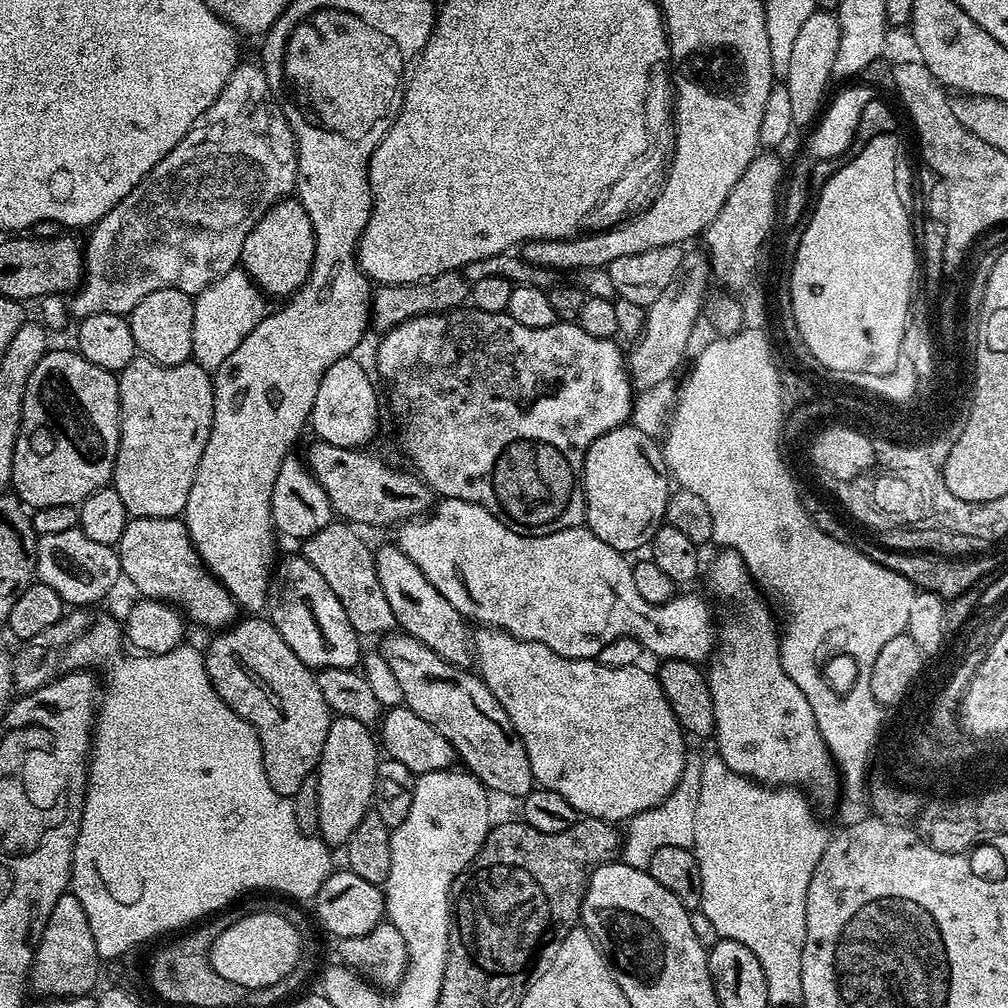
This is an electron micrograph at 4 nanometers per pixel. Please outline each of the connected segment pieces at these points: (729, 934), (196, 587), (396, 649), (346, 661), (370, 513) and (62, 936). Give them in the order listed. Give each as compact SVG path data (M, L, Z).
M711 754L712 756L707 759L704 758L701 761L700 776L699 776L699 796L697 813L694 816L694 844L693 852L698 858L699 869L702 875L702 902L700 903L700 911L706 914L706 918L710 918L710 923L714 925L714 930L718 930L718 934L721 938L726 940L733 940L734 942L742 942L742 946L747 946L754 958L758 958L759 964L762 965L762 974L766 974L766 990L768 991L768 1003L769 1005L776 1006L776 1004L794 1004L794 1006L800 1004L802 998L802 946L806 946L806 895L810 886L810 880L813 877L814 869L818 864L819 859L825 852L825 846L827 846L830 839L830 832L822 826L821 822L816 818L809 802L806 800L807 796L803 791L794 788L774 788L769 785L759 784L754 780L747 779L744 775L738 774L736 771L730 770L724 762L722 762L718 754Z
M141 516L129 519L126 530L122 530L118 551L120 571L140 591L141 597L179 606L191 623L193 620L211 630L223 630L237 619L236 599L200 561L183 519Z
M399 630L387 633L380 642L380 656L388 663L397 686L404 691L403 703L414 710L418 718L426 718L426 722L454 746L459 763L478 777L489 793L501 792L517 798L527 796L534 781L526 746L514 730L510 714L502 710L502 702L490 694L479 675L446 662L446 658L434 654L430 646L422 646L418 638Z
M303 554L288 556L277 563L272 582L268 585L267 619L286 638L286 646L298 654L306 667L319 670L322 668L356 668L360 660L360 643L362 637L350 626L342 602L334 598L326 578L310 566Z
M316 440L308 448L306 467L312 477L326 490L333 513L341 521L360 524L393 524L417 519L434 504L434 493L415 471L403 472L391 468L384 460L371 456L368 450L330 446L325 440Z
M70 890L58 898L54 910L48 919L48 925L44 927L44 933L40 939L40 945L36 947L36 953L32 959L32 971L30 973L30 988L40 998L67 998L70 996L86 996L93 990L96 984L96 975L100 972L102 961L96 953L94 946L94 934L90 934L90 922L86 922L86 910L82 910L82 902Z

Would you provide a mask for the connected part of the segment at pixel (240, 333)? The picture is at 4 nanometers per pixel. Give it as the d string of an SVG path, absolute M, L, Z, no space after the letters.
M243 270L228 272L210 286L206 286L194 300L192 360L209 370L215 370L218 366L222 366L222 362L226 362L226 358L230 358L230 354L234 354L234 350L238 350L238 346L242 346L242 338L246 338L246 334L250 334L250 330L254 330L254 326L258 326L258 322L264 319L266 315L264 303L266 303L264 293L253 282L251 276Z

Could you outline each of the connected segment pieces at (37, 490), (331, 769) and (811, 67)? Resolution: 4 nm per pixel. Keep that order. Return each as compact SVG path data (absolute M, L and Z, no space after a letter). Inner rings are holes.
M56 348L44 355L42 362L34 366L30 382L26 382L26 394L20 419L20 433L14 446L11 491L29 509L46 506L79 506L99 488L109 487L120 441L120 382L115 372L107 372L102 366L94 366L78 350Z
M336 716L330 722L330 730L326 730L326 746L322 746L322 758L319 768L314 773L314 779L318 786L318 826L320 827L318 835L329 846L347 845L354 830L358 830L358 822L362 822L362 818L372 808L376 765L382 759L378 751L377 737L372 732L373 729L369 725L358 722L358 718L349 716Z
M832 10L814 11L795 36L793 52L790 53L790 63L784 77L795 127L813 125L823 109L828 82L832 80L834 62L837 60L838 38L842 38L840 17Z

